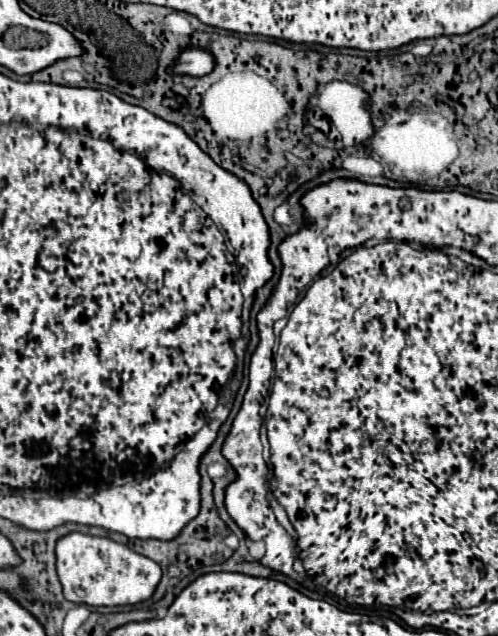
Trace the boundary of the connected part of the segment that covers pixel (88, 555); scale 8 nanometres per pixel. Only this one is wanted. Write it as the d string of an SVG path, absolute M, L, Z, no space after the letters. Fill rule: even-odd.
M69 534L57 542L57 572L71 574L71 586L75 586L75 602L85 602L87 606L125 606L149 600L161 580L161 566L123 544L109 538L93 538L85 534Z

